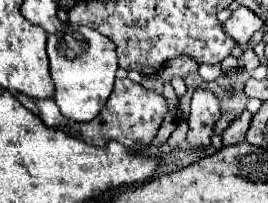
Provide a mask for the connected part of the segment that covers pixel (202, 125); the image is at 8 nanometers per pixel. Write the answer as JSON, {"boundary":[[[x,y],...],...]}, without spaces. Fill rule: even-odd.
{"boundary":[[[197,89],[191,97],[191,113],[189,113],[189,133],[187,141],[193,147],[209,147],[213,127],[221,115],[221,103],[215,93],[209,89]]]}

